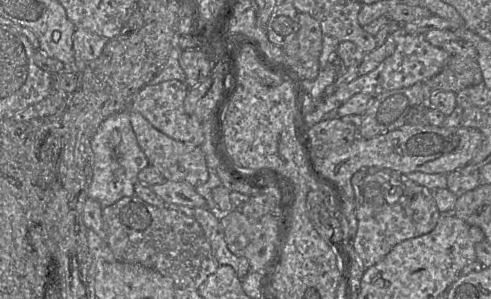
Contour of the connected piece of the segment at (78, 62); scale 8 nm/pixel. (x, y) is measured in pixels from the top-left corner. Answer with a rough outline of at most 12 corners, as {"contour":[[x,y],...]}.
{"contour":[[86,29],[73,33],[74,69],[82,72],[109,39]]}

